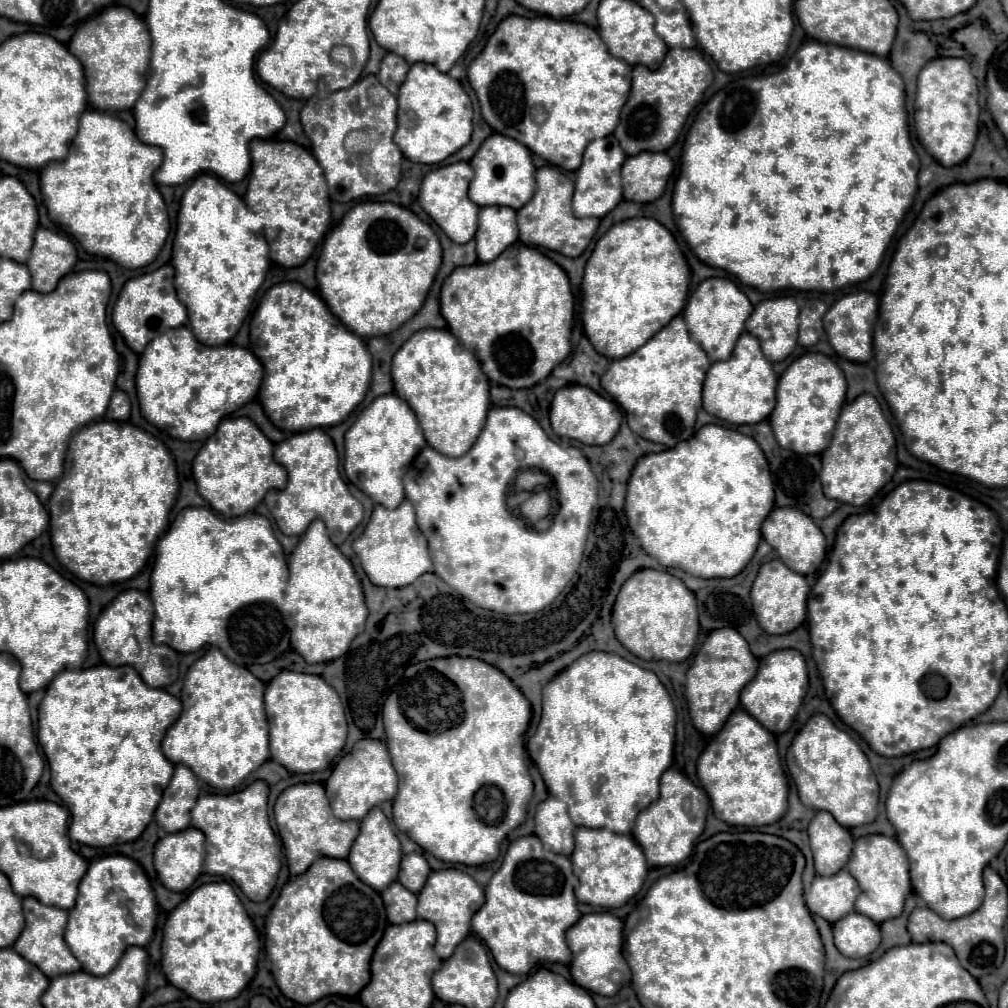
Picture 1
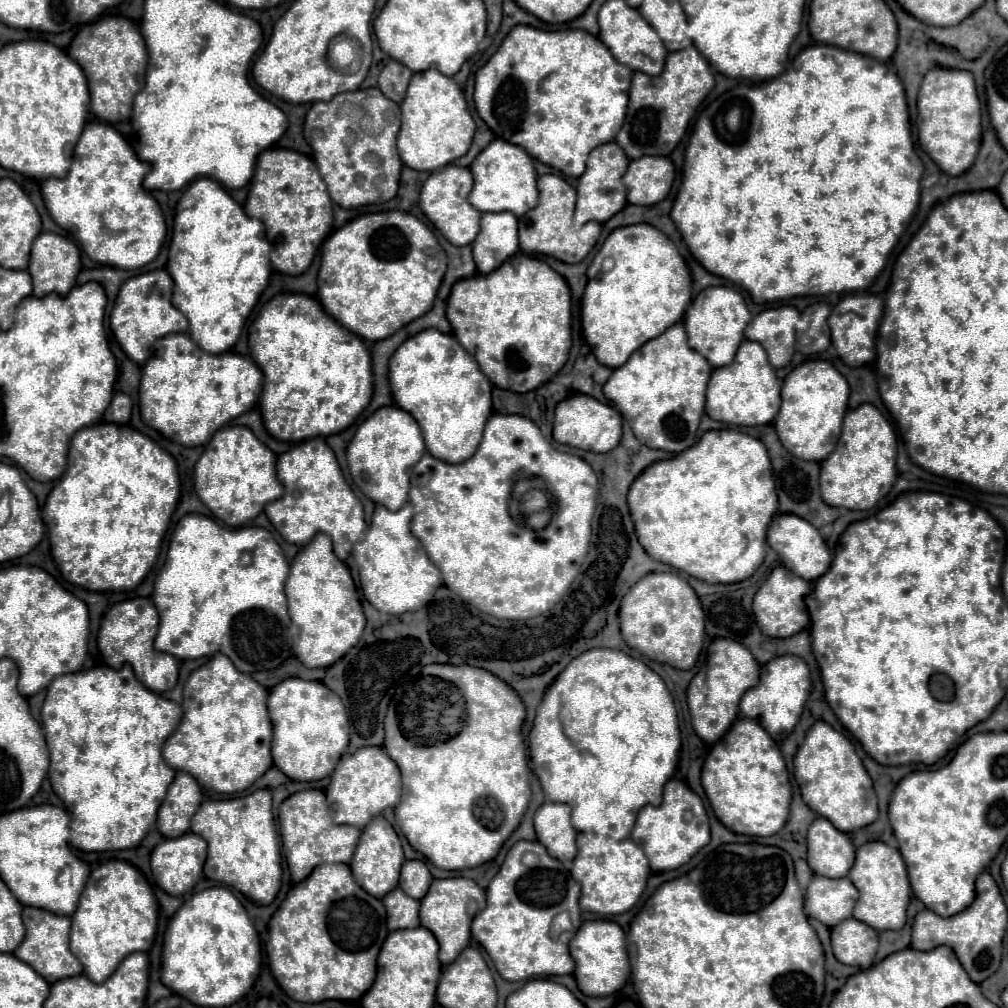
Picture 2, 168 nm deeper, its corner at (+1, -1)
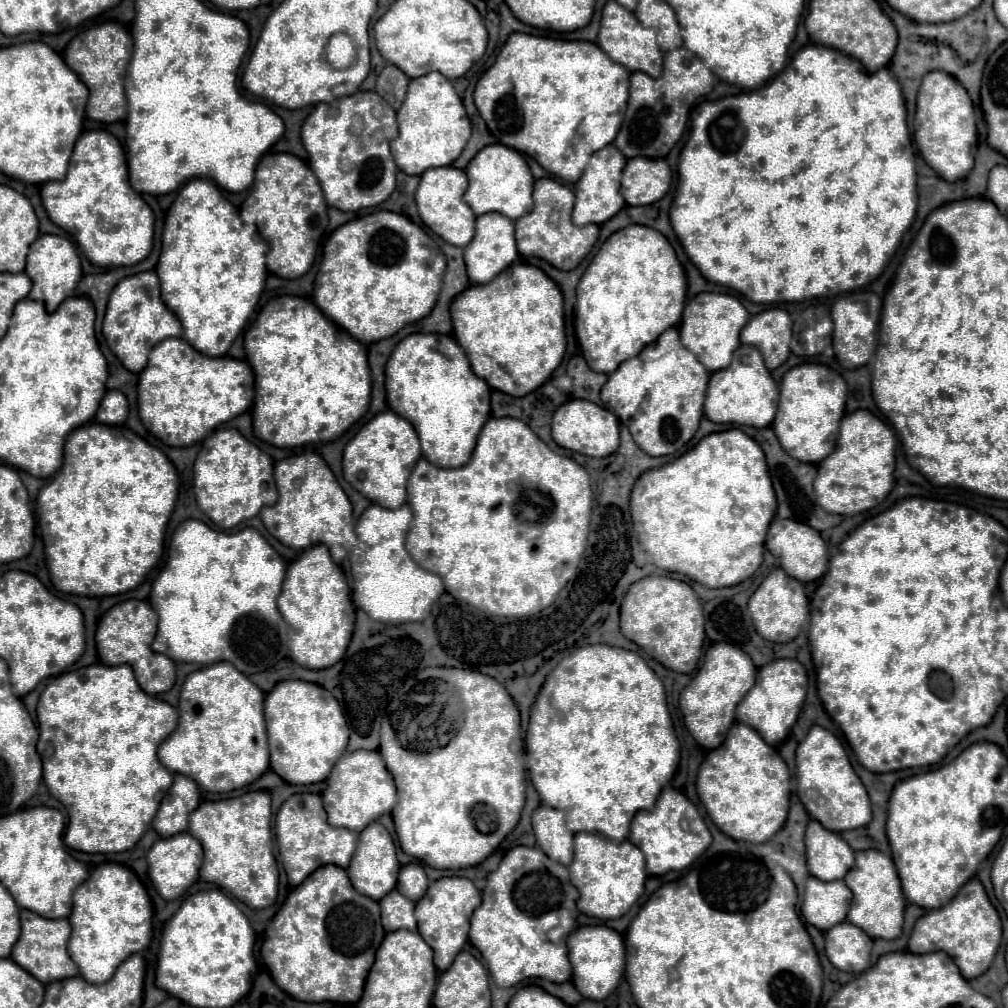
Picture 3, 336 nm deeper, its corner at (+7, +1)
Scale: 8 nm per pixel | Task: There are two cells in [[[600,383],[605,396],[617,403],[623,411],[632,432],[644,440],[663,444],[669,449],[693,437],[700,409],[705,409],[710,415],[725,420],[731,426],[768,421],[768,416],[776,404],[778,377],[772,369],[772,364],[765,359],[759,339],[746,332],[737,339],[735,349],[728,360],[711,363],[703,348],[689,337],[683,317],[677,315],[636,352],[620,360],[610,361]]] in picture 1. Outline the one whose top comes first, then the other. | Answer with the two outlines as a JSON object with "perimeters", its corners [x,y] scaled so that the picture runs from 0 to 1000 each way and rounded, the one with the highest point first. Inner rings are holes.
{"perimeters":[[[[672,313],[631,349],[605,358],[595,380],[600,393],[618,408],[627,429],[664,445],[690,430],[691,410],[696,406],[697,382],[704,364],[705,356],[684,334],[678,314]]],[[[738,330],[729,342],[722,357],[705,360],[696,388],[696,406],[728,422],[752,421],[762,418],[770,401],[772,374],[766,361],[759,356],[753,336]]]]}

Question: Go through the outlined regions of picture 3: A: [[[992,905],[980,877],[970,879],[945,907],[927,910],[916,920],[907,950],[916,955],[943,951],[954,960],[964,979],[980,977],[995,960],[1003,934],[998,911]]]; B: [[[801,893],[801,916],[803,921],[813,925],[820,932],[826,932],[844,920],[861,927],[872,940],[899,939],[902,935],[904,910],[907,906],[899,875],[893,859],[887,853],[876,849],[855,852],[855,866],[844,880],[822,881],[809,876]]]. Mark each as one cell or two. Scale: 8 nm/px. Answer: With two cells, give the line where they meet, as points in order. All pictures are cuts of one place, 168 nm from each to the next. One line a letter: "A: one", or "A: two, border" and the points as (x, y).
A: one
B: two, border (843, 880), (852, 894), (846, 914), (847, 919)

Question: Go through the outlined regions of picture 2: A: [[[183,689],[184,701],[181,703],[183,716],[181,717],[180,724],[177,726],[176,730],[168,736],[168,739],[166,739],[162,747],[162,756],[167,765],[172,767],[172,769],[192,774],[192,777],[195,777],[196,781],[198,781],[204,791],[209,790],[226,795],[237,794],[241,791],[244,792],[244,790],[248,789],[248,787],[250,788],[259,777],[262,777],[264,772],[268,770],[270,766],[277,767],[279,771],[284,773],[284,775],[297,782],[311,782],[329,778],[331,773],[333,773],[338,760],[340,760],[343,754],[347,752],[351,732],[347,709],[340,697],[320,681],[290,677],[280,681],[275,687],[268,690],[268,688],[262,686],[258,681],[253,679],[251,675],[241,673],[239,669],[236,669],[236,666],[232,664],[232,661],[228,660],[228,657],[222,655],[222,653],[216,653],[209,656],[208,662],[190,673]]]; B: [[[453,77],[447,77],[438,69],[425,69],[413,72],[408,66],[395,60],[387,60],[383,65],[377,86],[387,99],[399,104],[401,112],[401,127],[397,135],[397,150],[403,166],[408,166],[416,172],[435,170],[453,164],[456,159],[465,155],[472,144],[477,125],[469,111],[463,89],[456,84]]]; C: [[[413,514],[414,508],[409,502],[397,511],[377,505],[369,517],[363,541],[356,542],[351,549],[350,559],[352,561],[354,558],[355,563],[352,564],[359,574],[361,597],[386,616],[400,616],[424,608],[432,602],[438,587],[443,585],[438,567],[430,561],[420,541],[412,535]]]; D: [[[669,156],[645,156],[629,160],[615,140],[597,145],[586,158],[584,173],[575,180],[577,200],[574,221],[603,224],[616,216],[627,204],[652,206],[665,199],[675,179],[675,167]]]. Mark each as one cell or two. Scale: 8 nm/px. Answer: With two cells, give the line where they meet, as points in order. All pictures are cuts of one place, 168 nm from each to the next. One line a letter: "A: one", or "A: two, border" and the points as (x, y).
A: two, border (269, 690), (266, 698), (266, 708), (272, 728), (270, 753), (273, 765)
B: two, border (413, 72), (406, 88), (400, 104)
C: one
D: two, border (629, 160), (622, 176), (627, 203)

